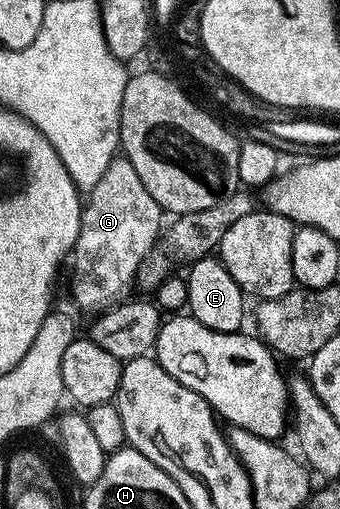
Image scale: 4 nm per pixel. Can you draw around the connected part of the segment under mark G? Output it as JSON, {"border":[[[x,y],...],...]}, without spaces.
{"border":[[[120,155],[110,163],[110,167],[106,167],[106,175],[102,175],[102,179],[98,179],[98,183],[87,194],[86,200],[83,202],[80,211],[80,230],[78,231],[78,239],[76,246],[72,248],[70,254],[70,265],[72,261],[72,301],[80,309],[96,309],[95,311],[103,311],[119,302],[125,296],[124,293],[128,288],[133,288],[136,280],[136,272],[138,267],[148,258],[148,254],[153,252],[156,236],[160,233],[160,216],[162,210],[160,204],[154,199],[154,195],[150,195],[150,191],[146,191],[146,187],[142,187],[142,179],[138,179],[138,171],[134,171],[134,167],[128,161],[128,158]]]}

